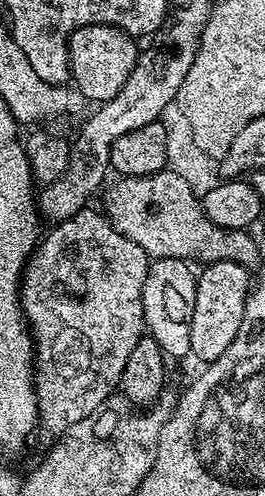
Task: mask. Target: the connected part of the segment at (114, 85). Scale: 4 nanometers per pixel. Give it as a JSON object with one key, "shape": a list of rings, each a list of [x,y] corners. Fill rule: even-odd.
{"shape":[[[86,25],[73,31],[67,39],[67,68],[80,95],[95,101],[91,103],[113,99],[125,87],[125,79],[129,79],[129,71],[137,63],[141,49],[135,45],[138,45],[136,38],[112,25]]]}

